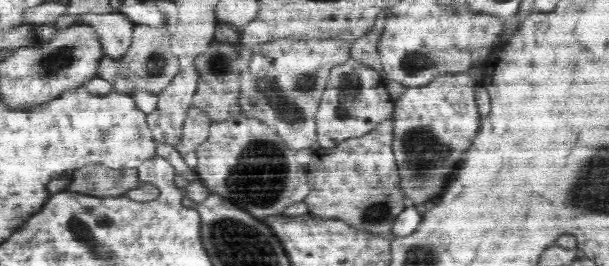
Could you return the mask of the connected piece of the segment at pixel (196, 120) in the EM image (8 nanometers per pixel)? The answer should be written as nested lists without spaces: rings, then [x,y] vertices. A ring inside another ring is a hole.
[[[191,103],[187,111],[187,120],[183,124],[183,136],[176,146],[178,153],[191,168],[197,164],[196,150],[202,142],[207,140],[209,127],[212,124],[212,120],[204,114],[203,110],[201,108],[195,108]]]

